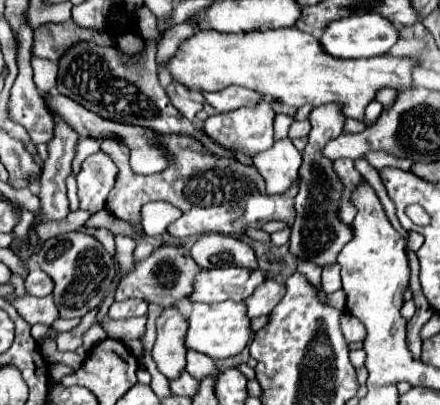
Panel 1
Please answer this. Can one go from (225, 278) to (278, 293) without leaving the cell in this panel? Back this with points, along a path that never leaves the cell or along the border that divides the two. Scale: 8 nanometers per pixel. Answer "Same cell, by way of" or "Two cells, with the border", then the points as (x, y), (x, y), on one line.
Two cells, with the border (243, 302), (243, 300), (246, 300), (246, 297), (249, 297), (262, 283), (264, 283), (265, 280), (267, 280)

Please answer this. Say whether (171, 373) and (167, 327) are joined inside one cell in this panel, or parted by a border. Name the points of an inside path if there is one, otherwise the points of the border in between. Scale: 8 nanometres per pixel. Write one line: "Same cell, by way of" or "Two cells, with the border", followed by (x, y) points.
Same cell, by way of (163, 350)

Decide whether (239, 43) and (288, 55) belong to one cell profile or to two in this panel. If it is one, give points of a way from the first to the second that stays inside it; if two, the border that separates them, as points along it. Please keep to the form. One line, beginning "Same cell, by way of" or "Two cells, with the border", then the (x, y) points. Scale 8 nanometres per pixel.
Same cell, by way of (264, 51)

